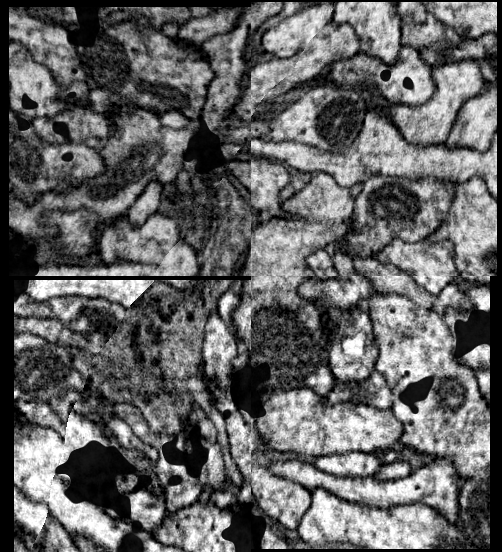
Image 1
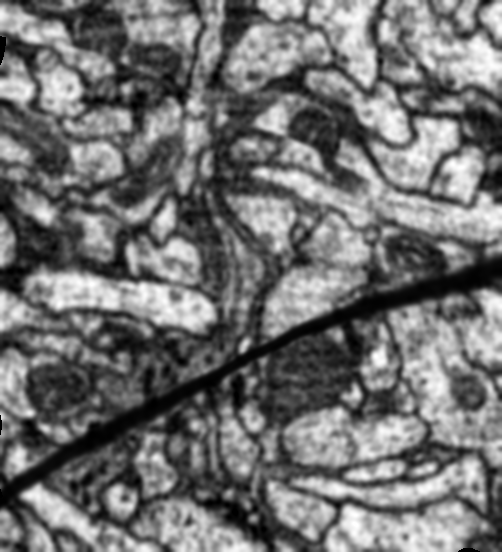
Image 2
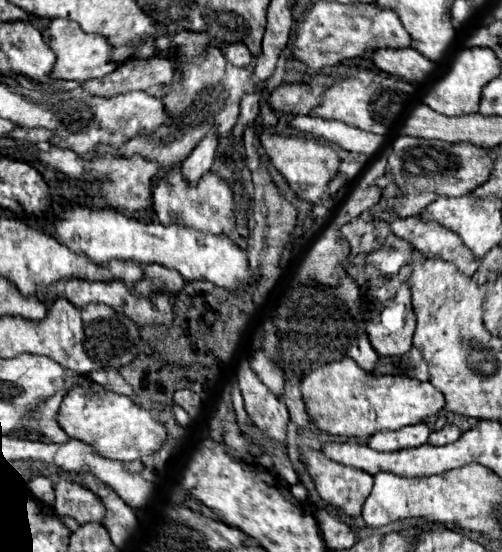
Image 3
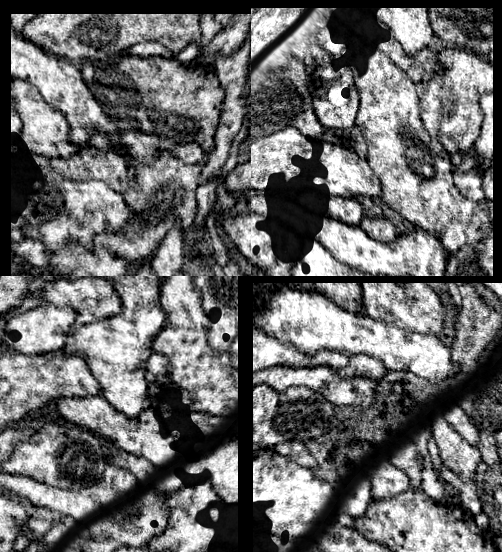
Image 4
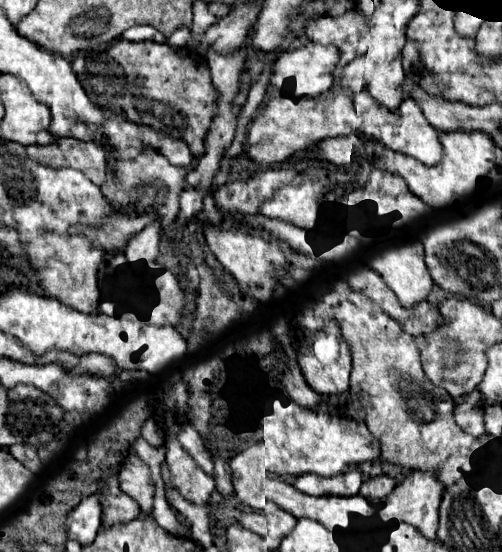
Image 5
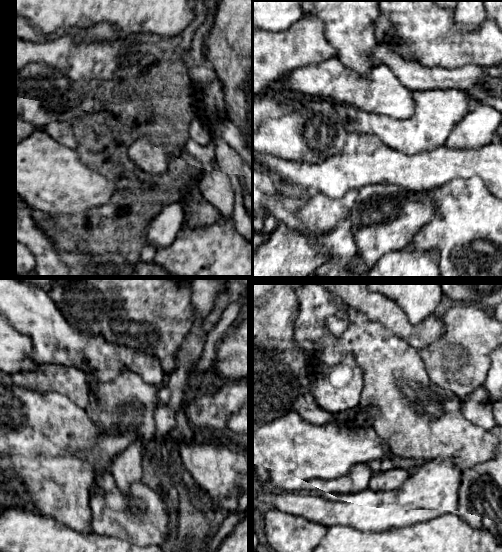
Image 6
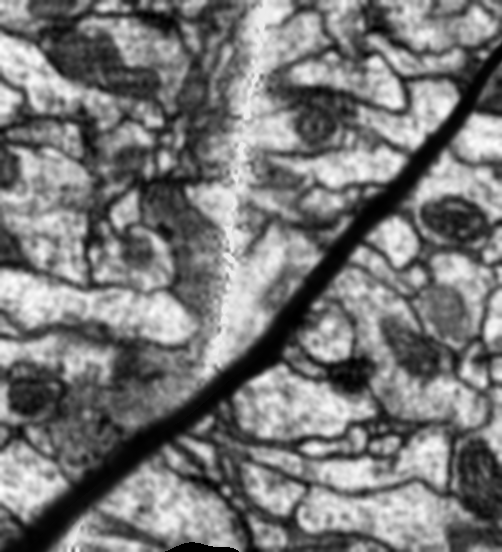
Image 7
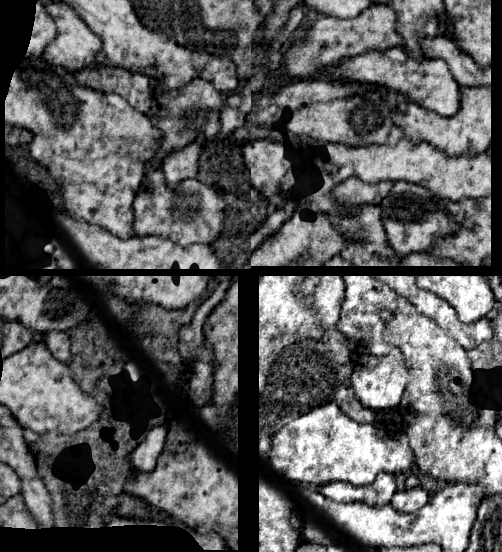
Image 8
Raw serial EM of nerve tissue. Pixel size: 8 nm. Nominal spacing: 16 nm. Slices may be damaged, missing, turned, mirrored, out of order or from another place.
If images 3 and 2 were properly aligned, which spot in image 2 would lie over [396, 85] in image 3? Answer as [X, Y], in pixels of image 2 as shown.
[317, 108]

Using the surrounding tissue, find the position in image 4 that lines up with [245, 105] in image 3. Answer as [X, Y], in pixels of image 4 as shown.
[202, 196]

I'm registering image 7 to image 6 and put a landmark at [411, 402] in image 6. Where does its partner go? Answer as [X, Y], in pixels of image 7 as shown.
[405, 358]

